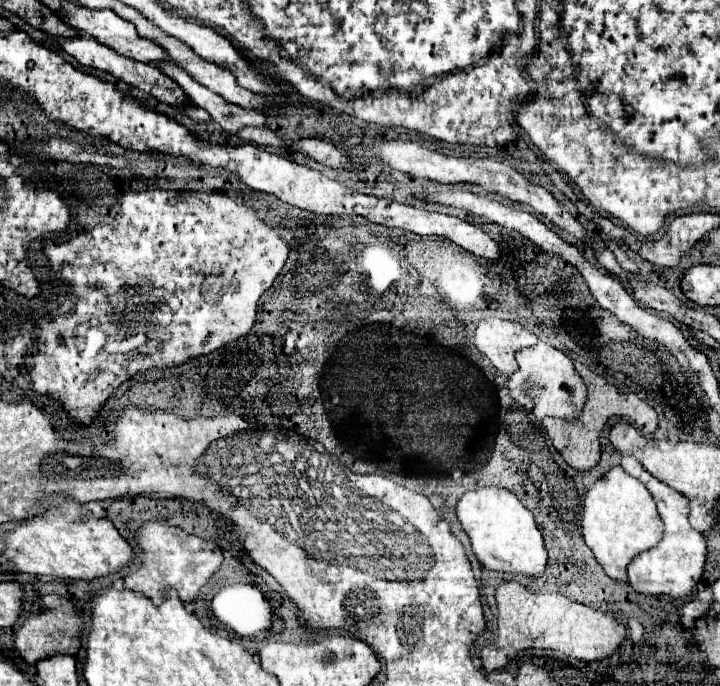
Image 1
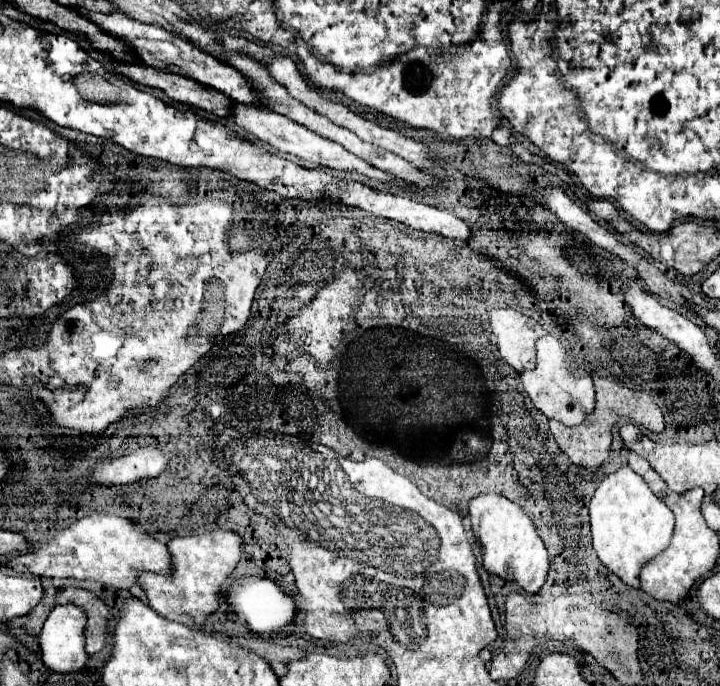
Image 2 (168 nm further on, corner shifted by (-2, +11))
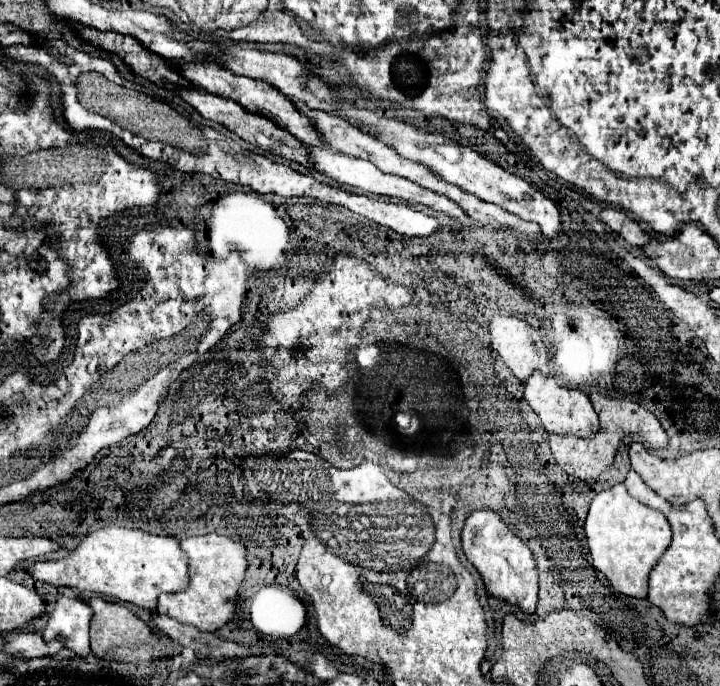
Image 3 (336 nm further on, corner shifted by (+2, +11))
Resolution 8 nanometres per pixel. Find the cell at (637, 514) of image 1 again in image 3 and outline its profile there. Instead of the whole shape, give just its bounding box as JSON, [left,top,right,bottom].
[585,484,671,598]

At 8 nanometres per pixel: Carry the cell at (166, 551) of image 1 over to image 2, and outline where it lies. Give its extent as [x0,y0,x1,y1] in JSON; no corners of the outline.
[137,530,241,624]

